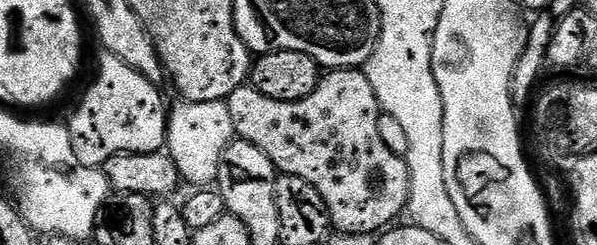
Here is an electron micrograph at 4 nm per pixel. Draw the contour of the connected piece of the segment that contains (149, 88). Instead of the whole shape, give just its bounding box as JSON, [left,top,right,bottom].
[69,53,169,168]

